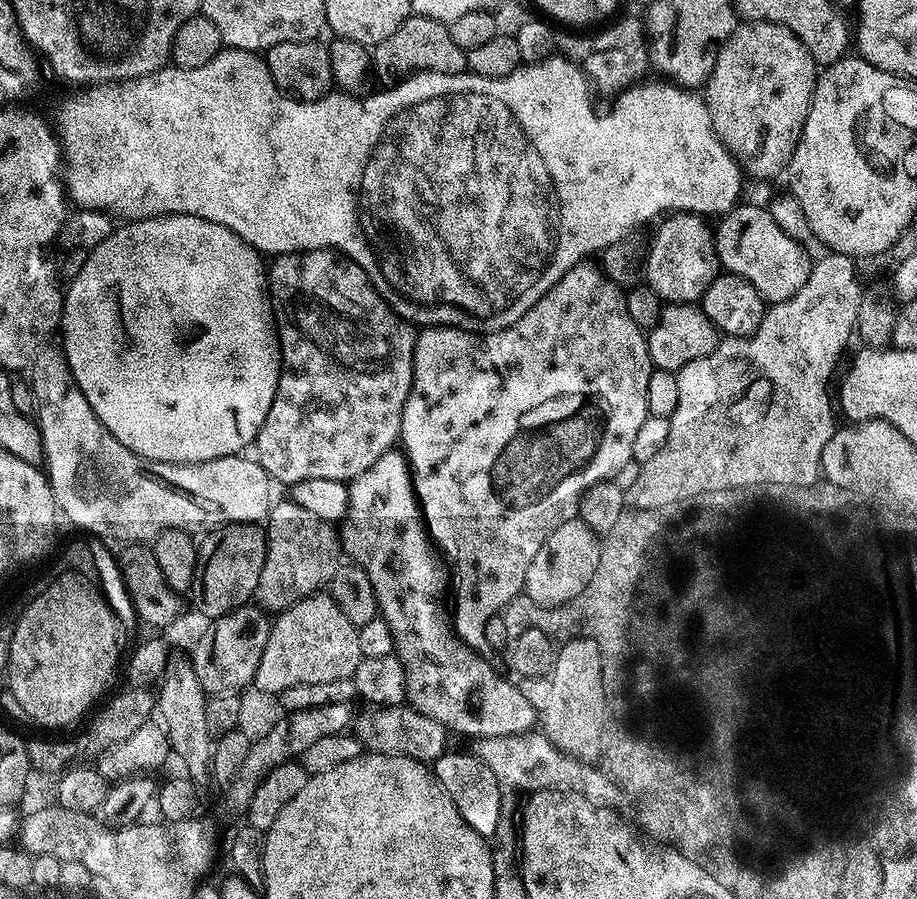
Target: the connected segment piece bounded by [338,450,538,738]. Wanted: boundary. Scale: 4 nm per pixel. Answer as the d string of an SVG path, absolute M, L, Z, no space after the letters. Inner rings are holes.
M400 450L382 454L361 476L351 481L348 489L348 512L345 513L338 528L343 555L351 563L366 570L370 586L374 586L376 607L390 626L392 646L404 667L404 691L409 705L421 712L426 718L441 723L449 733L461 732L464 736L509 736L527 732L537 723L538 714L522 698L519 687L511 684L504 676L499 676L470 645L456 637L452 629L450 612L440 603L444 591L450 588L450 572L440 561L437 545L426 527L420 501L412 486L412 473L407 455Z

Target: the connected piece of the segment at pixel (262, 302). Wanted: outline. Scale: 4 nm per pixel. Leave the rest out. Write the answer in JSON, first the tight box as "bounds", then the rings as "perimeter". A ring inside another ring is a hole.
{"bounds":[58,216,281,464],"perimeter":[[[151,216],[145,220],[129,220],[121,223],[101,244],[92,248],[91,252],[88,253],[86,262],[82,262],[82,270],[78,270],[78,274],[67,281],[68,288],[66,284],[66,291],[64,292],[64,313],[60,315],[58,329],[59,335],[61,337],[64,335],[64,344],[62,343],[64,357],[74,374],[74,382],[78,382],[82,394],[86,394],[86,402],[90,402],[90,406],[94,410],[94,414],[98,414],[102,426],[106,426],[106,430],[110,430],[110,434],[114,434],[114,438],[118,438],[118,442],[122,442],[122,446],[126,446],[126,450],[134,450],[134,454],[154,462],[197,464],[223,456],[235,456],[243,453],[247,444],[248,447],[255,445],[258,430],[262,426],[262,422],[266,422],[266,414],[270,414],[270,406],[274,402],[274,394],[278,390],[281,366],[280,337],[276,335],[276,318],[268,294],[268,274],[266,264],[260,260],[263,260],[261,253],[251,248],[238,234],[234,234],[234,230],[230,230],[226,226],[218,226],[218,222],[206,222],[206,218],[198,218],[197,216]]]}

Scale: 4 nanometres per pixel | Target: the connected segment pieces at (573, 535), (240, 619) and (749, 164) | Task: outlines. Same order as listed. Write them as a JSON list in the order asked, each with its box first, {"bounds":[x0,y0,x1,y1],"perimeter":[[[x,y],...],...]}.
[{"bounds":[524,518,600,610],"perimeter":[[[578,518],[558,526],[558,530],[554,530],[554,534],[546,538],[542,550],[534,554],[530,570],[526,570],[524,592],[543,609],[556,610],[561,604],[574,600],[592,581],[594,570],[598,570],[600,546],[597,533],[591,532]]]},{"bounds":[190,606,270,696],"perimeter":[[[245,606],[217,616],[212,624],[196,640],[190,659],[198,682],[208,696],[221,696],[227,692],[237,694],[255,681],[258,662],[262,662],[262,650],[266,648],[266,638],[270,620],[259,607]]]},{"bounds":[706,20,818,181],"perimeter":[[[765,20],[741,23],[730,38],[720,48],[718,58],[714,62],[714,70],[706,85],[706,103],[712,119],[712,128],[724,148],[732,155],[749,177],[757,181],[771,181],[785,171],[806,122],[806,114],[810,110],[812,95],[816,89],[818,65],[814,58],[802,46],[802,42],[786,26],[771,24]]]}]

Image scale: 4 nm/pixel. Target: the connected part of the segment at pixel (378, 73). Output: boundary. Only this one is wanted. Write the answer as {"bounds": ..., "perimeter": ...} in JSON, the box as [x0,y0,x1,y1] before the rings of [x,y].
{"bounds":[371,15,468,86],"perimeter":[[[411,15],[386,38],[386,42],[378,42],[371,49],[372,70],[375,79],[381,80],[381,85],[391,86],[400,83],[401,80],[415,76],[417,72],[433,72],[434,74],[462,74],[468,72],[468,53],[462,50],[462,46],[454,46],[454,38],[450,38],[450,30],[447,23],[435,20],[429,16]]]}

